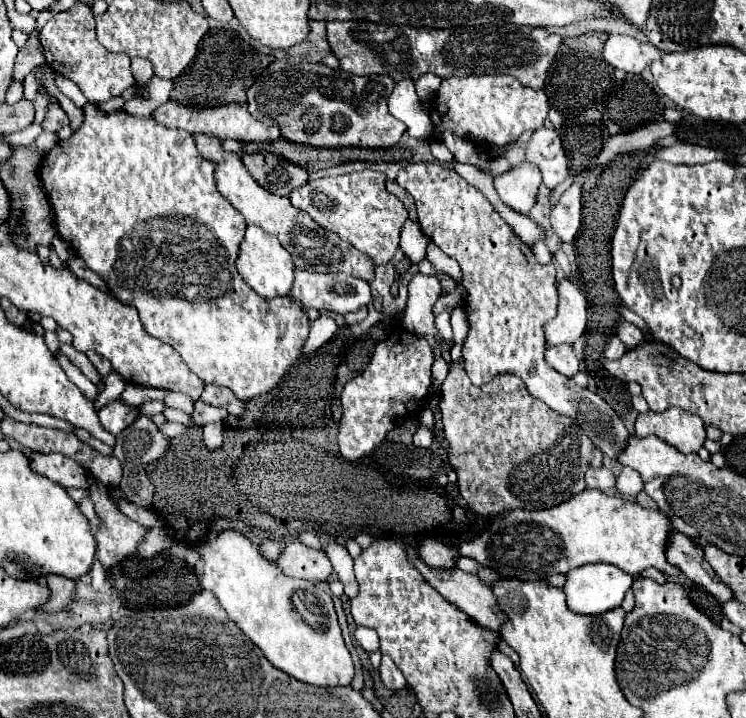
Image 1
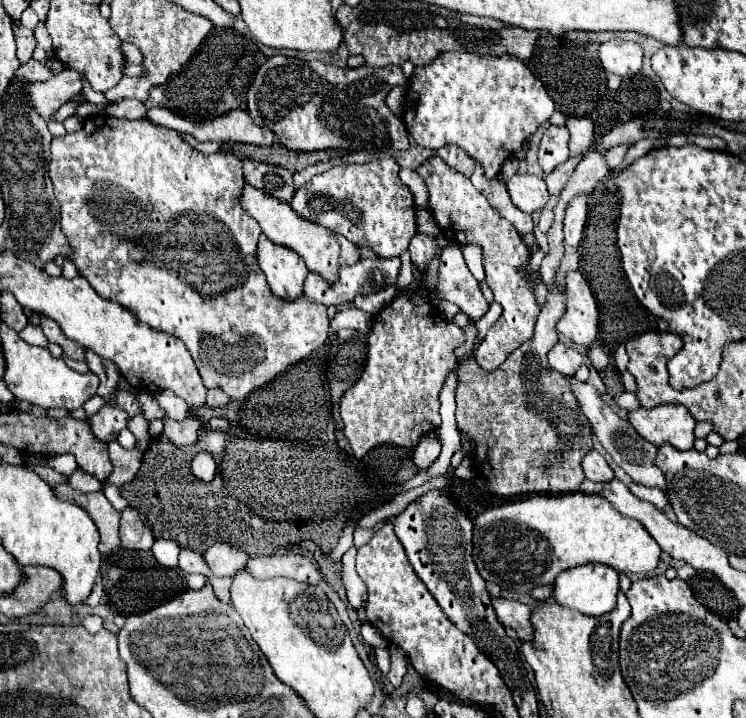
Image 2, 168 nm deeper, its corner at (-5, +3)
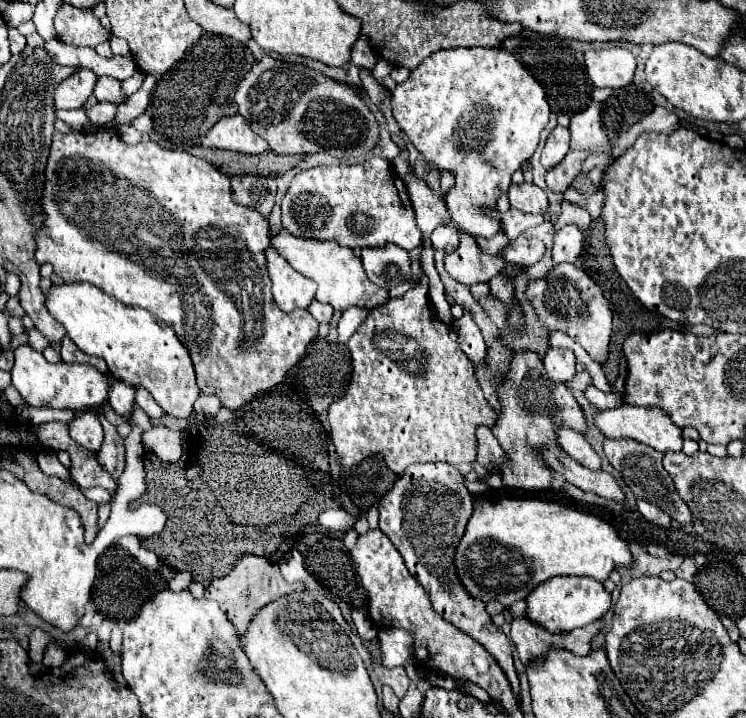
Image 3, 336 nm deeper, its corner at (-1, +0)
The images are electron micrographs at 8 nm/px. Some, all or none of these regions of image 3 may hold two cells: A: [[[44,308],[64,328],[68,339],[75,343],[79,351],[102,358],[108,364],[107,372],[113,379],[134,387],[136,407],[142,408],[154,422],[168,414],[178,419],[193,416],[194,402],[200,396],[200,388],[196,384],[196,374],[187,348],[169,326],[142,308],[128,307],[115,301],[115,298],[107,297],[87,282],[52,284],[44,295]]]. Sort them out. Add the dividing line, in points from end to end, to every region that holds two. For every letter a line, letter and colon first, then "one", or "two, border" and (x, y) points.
A: two, border (134, 387), (144, 387), (167, 414)

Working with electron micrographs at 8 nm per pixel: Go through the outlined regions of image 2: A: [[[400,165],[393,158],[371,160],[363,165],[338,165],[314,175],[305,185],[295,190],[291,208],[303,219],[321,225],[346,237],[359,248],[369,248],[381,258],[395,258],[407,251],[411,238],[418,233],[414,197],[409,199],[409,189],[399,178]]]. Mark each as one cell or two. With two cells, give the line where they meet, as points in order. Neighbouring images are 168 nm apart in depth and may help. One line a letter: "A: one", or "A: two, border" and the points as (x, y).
A: one

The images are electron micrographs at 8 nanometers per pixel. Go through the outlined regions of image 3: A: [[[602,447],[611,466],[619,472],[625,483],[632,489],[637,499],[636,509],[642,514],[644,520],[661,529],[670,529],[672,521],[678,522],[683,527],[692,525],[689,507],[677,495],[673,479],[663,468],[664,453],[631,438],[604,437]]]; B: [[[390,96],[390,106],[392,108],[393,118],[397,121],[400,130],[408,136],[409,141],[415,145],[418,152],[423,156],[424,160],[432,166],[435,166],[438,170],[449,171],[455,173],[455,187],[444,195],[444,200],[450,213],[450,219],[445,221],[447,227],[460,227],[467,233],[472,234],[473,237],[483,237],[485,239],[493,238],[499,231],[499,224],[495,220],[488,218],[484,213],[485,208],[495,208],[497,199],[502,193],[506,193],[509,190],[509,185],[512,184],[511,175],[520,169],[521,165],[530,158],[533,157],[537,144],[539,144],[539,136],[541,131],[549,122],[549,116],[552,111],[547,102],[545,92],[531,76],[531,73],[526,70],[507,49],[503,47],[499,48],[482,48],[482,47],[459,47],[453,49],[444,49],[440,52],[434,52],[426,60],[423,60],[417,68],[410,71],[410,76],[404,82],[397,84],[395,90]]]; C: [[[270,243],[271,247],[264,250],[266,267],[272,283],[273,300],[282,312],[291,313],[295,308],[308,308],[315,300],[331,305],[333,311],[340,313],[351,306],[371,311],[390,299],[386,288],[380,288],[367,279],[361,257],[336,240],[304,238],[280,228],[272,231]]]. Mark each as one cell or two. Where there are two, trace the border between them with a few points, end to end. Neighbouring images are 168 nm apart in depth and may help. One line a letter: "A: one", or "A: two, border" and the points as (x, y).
A: two, border (636, 497), (642, 497), (654, 503), (672, 520)
B: one
C: two, border (271, 247), (292, 267), (315, 282), (317, 287), (314, 297), (316, 299)

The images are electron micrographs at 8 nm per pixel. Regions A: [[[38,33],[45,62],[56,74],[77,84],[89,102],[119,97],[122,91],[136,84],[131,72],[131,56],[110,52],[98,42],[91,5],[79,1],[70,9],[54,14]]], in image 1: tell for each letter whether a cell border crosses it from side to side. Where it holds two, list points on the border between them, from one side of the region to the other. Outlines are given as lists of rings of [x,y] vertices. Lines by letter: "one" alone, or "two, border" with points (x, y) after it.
A: one

